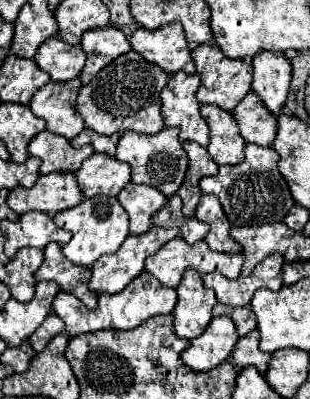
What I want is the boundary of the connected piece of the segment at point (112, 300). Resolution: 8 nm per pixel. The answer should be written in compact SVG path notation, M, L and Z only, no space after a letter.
M142 272L138 278L134 278L118 294L102 294L98 298L98 308L96 310L88 310L76 296L72 296L68 292L58 292L54 302L52 302L54 314L58 314L64 320L66 332L70 336L78 336L78 334L84 334L84 332L98 332L98 330L132 330L140 322L144 322L152 316L172 314L174 306L176 306L176 290L160 284L148 272Z

